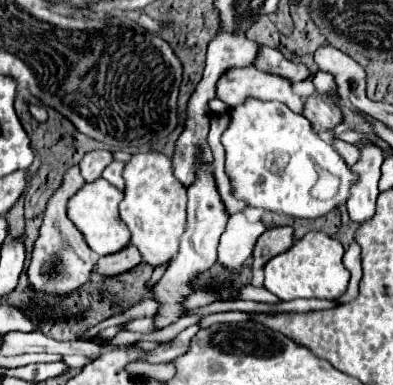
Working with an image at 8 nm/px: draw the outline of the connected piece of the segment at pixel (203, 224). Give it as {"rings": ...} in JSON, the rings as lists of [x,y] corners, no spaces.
{"rings":[[[202,151],[196,153],[196,179],[188,187],[188,225],[180,239],[180,251],[170,261],[164,277],[156,285],[156,299],[162,303],[160,313],[154,317],[154,323],[158,329],[178,321],[184,315],[184,307],[180,307],[180,301],[190,295],[190,281],[198,273],[210,269],[216,263],[216,245],[220,241],[220,233],[224,233],[224,225],[228,221],[228,213],[224,209],[224,203],[220,199],[212,167],[202,159]]]}

